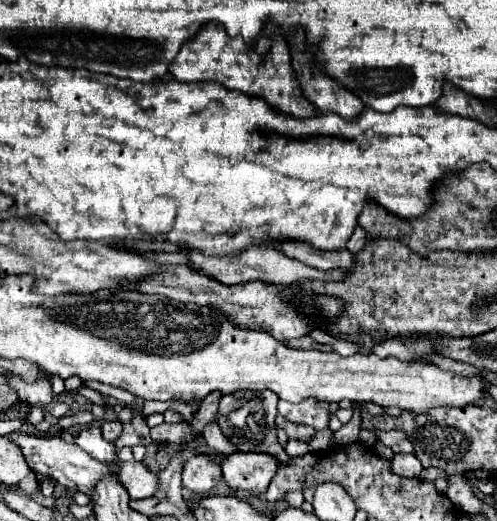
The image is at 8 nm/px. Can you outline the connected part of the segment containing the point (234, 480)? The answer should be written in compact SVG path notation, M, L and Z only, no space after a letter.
M234 453L224 457L222 473L232 491L246 491L260 497L278 469L278 459L268 453Z

